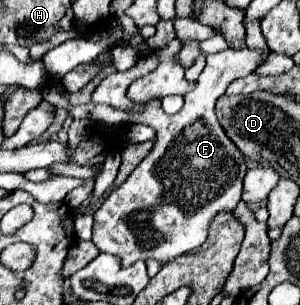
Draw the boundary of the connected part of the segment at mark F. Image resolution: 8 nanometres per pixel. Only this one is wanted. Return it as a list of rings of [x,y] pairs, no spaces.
[[[249,48],[209,54],[197,88],[185,94],[185,106],[177,114],[169,116],[161,110],[161,102],[149,102],[139,120],[155,128],[157,140],[127,180],[109,190],[95,212],[91,240],[101,252],[117,256],[123,268],[151,258],[163,266],[201,246],[211,220],[219,212],[233,212],[237,208],[247,164],[245,156],[223,132],[213,108],[233,80],[251,74],[261,62],[261,52]]]

